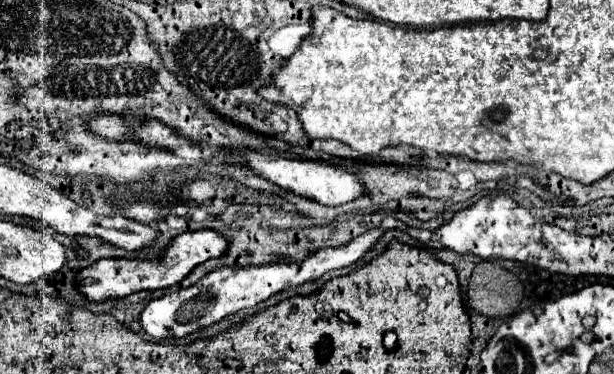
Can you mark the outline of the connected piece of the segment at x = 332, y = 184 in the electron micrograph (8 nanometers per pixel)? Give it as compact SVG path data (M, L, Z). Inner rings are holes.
M242 150L242 154L246 156L246 160L250 162L250 166L262 174L264 178L268 178L270 182L282 186L282 188L288 188L288 190L294 190L296 194L300 196L308 196L308 198L314 198L326 206L338 206L338 204L344 204L344 202L350 202L358 196L362 196L364 188L362 184L358 182L358 178L354 174L348 174L344 170L338 170L338 168L332 168L328 164L322 164L322 162L308 162L308 160L284 160L284 158L270 158L270 156L260 156L252 150Z

